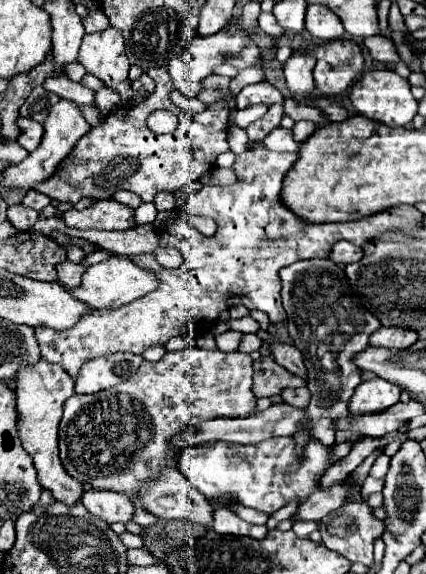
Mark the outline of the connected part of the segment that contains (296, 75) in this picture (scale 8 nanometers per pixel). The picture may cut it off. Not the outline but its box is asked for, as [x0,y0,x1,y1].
[284,51,315,97]

